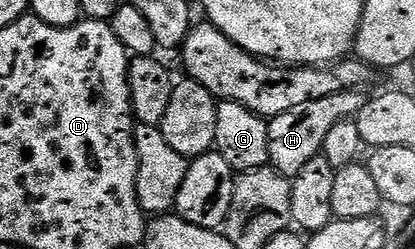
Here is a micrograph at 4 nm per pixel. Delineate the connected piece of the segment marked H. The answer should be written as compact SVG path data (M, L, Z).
M358 89L339 91L336 94L308 101L278 114L268 124L270 137L269 164L284 176L294 179L304 169L306 163L323 150L330 129L343 119L351 118L360 111L365 94Z

